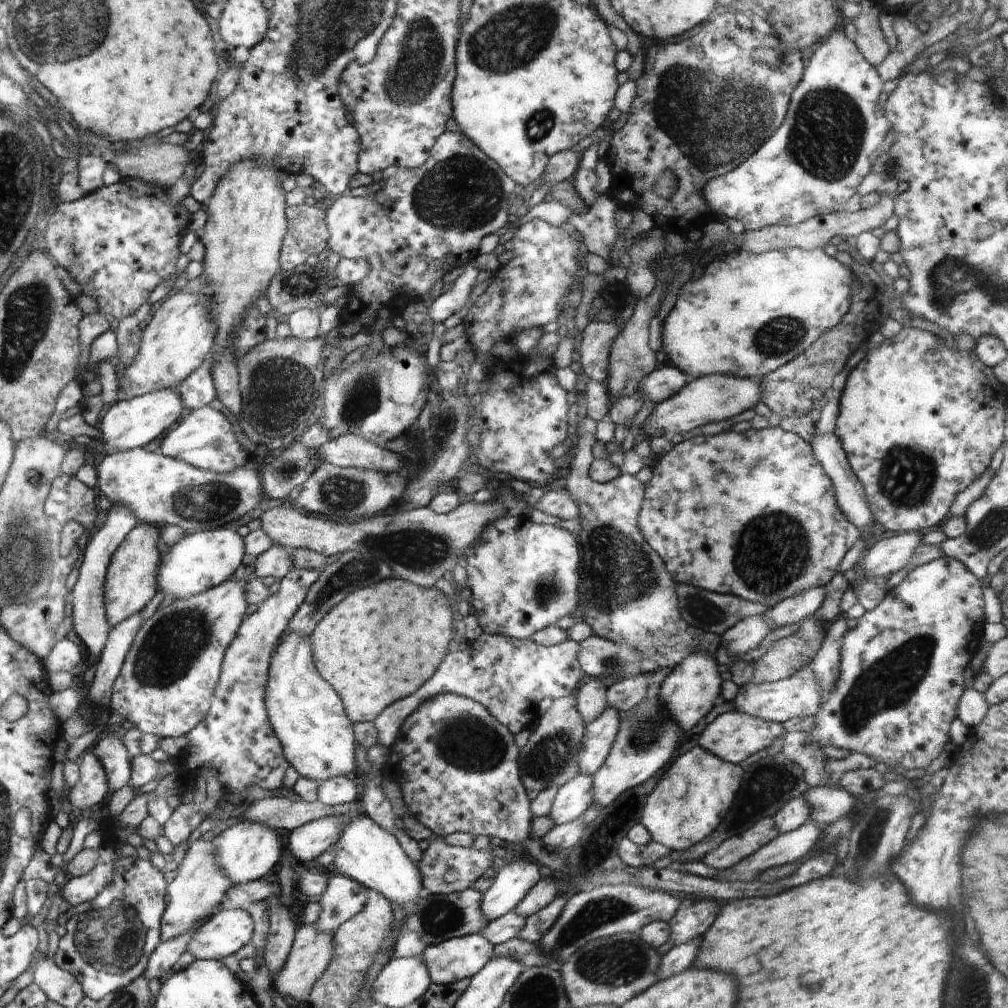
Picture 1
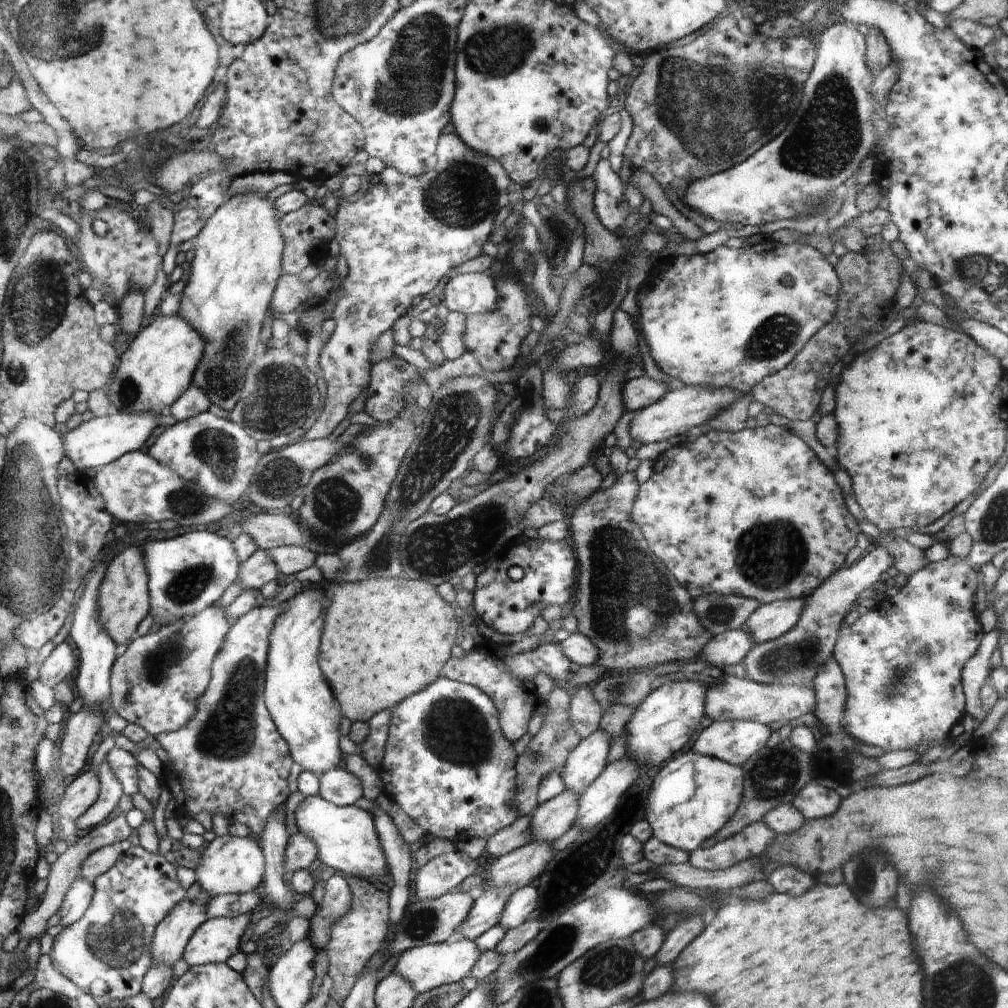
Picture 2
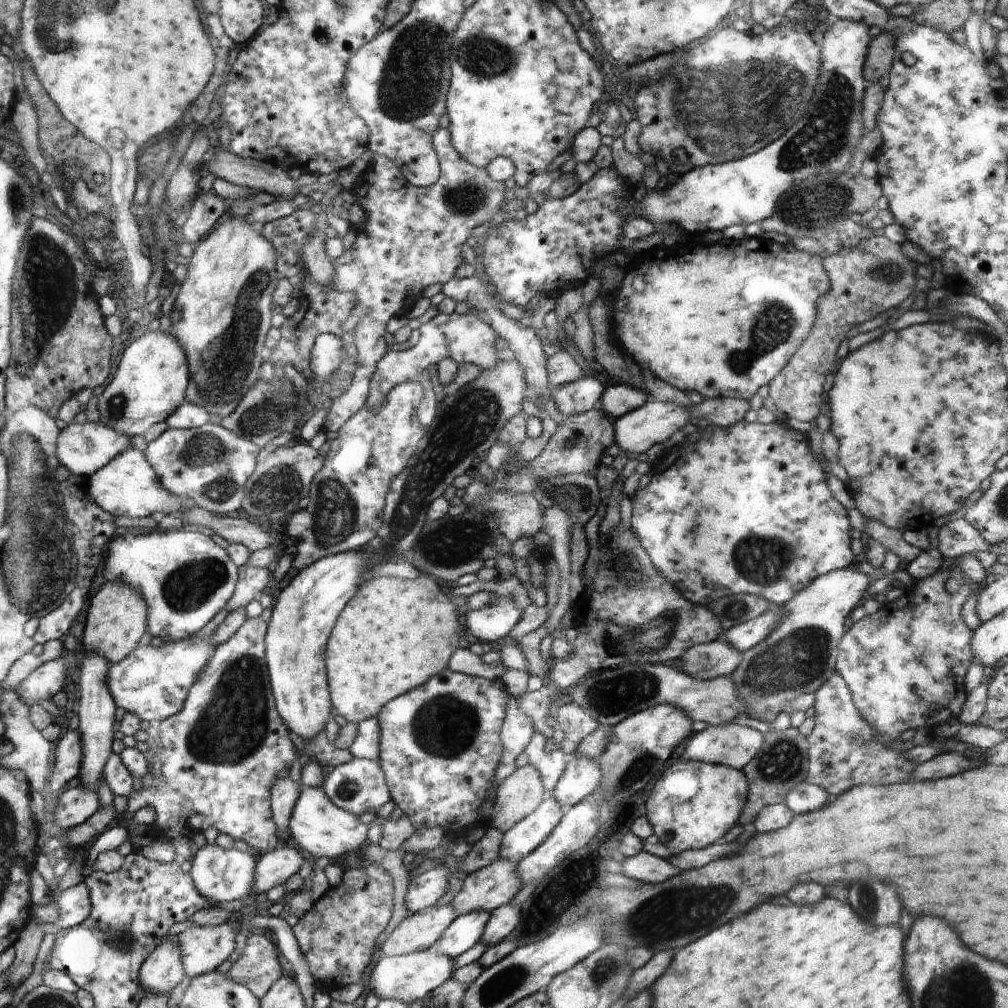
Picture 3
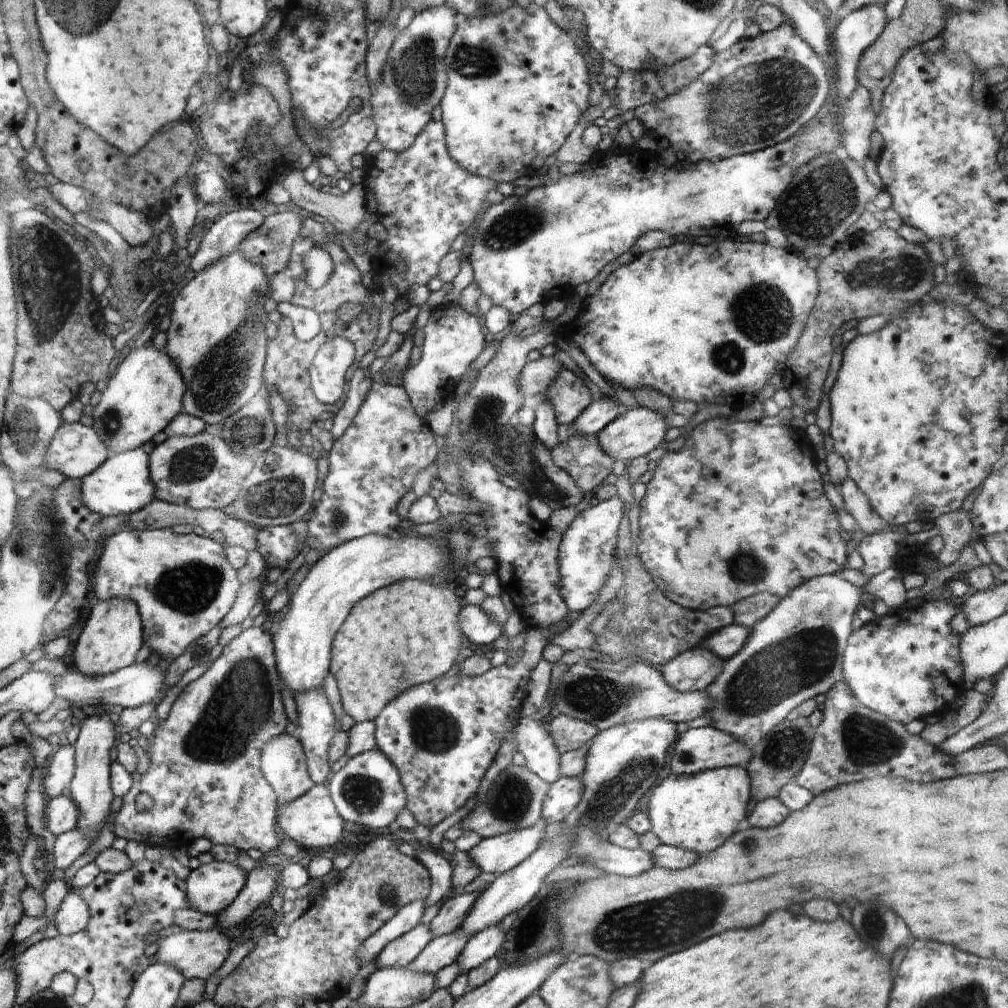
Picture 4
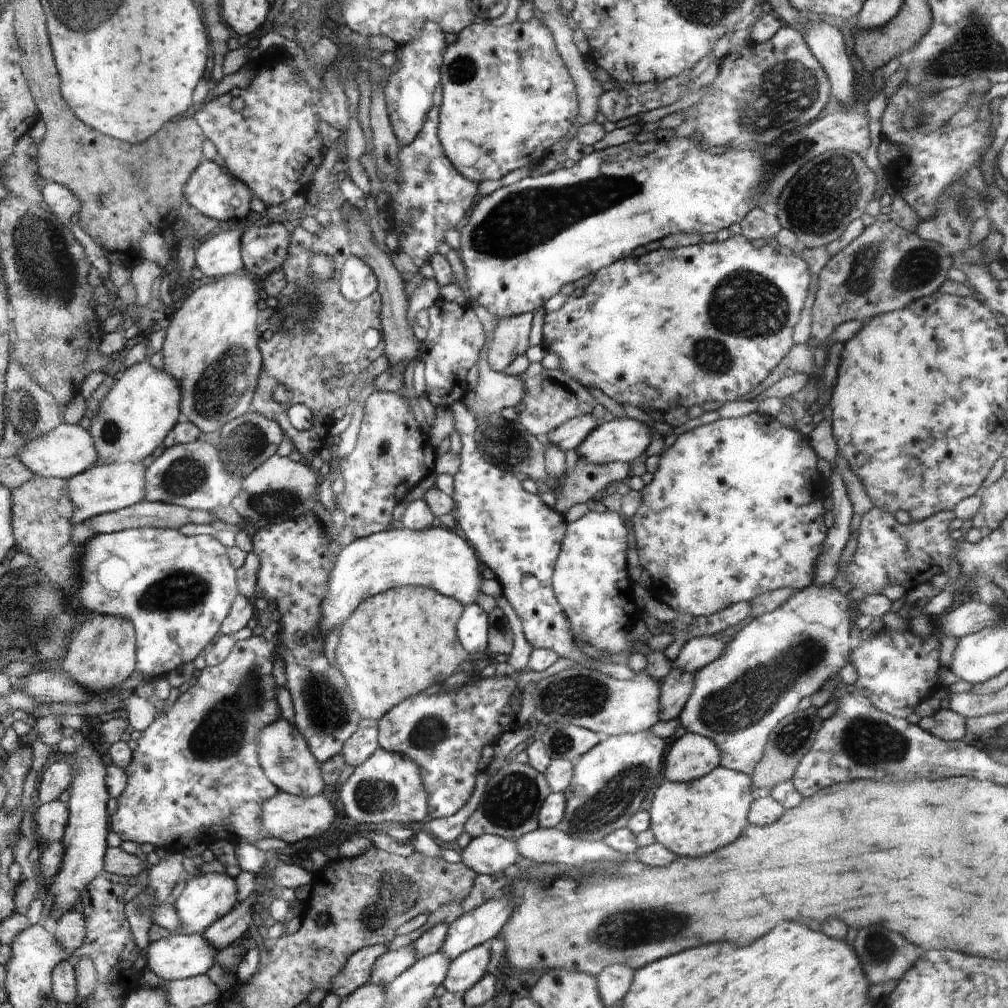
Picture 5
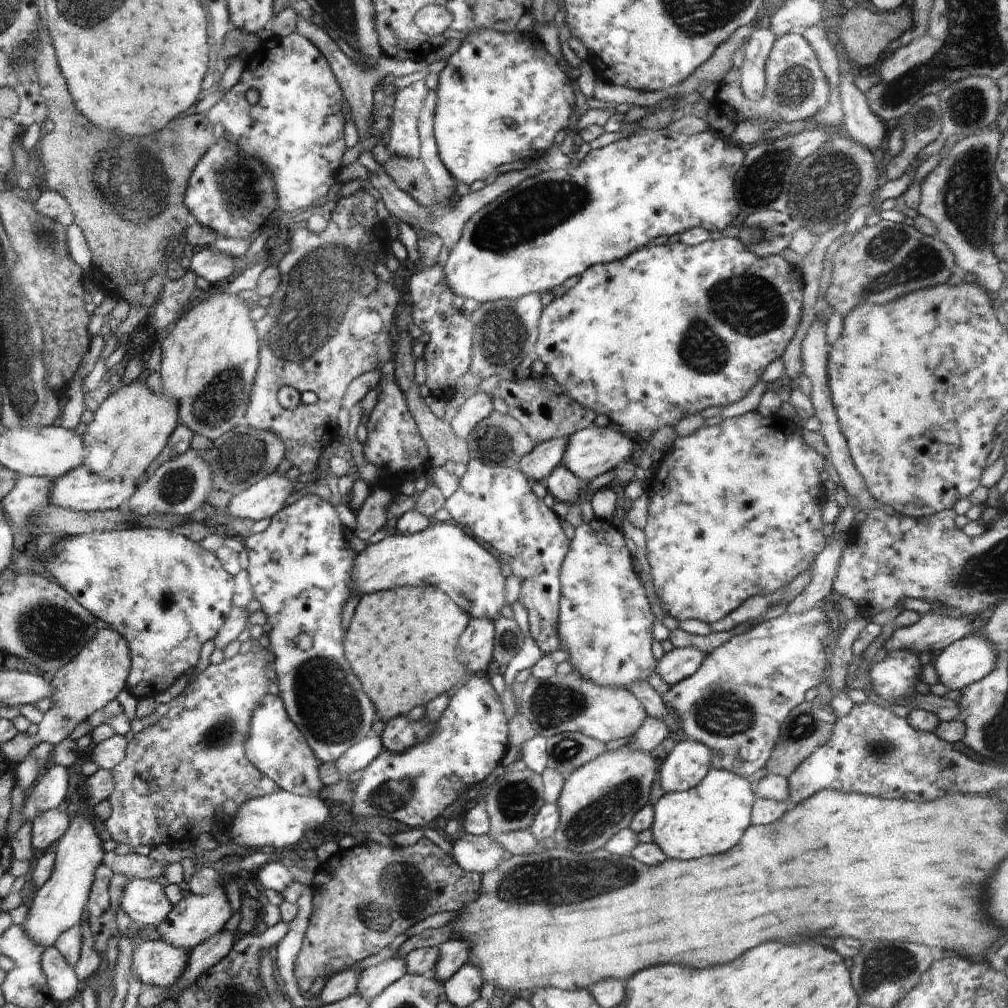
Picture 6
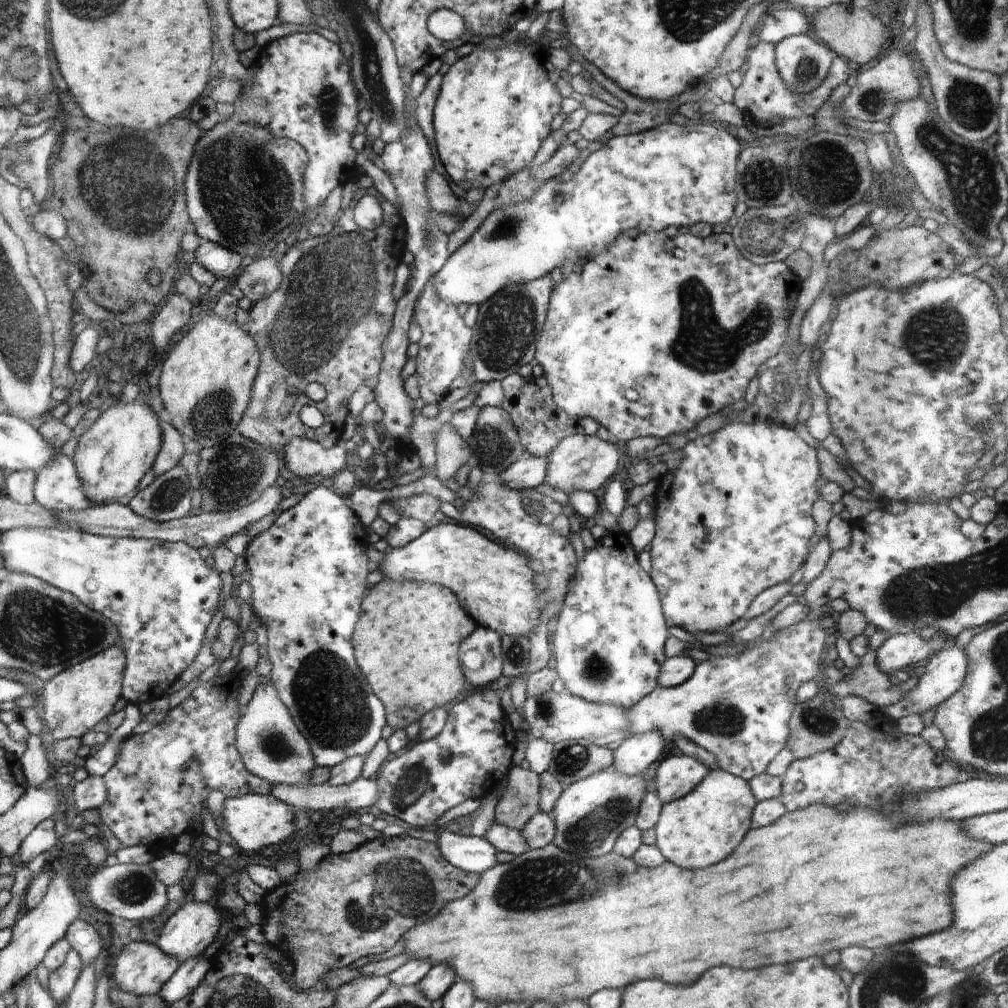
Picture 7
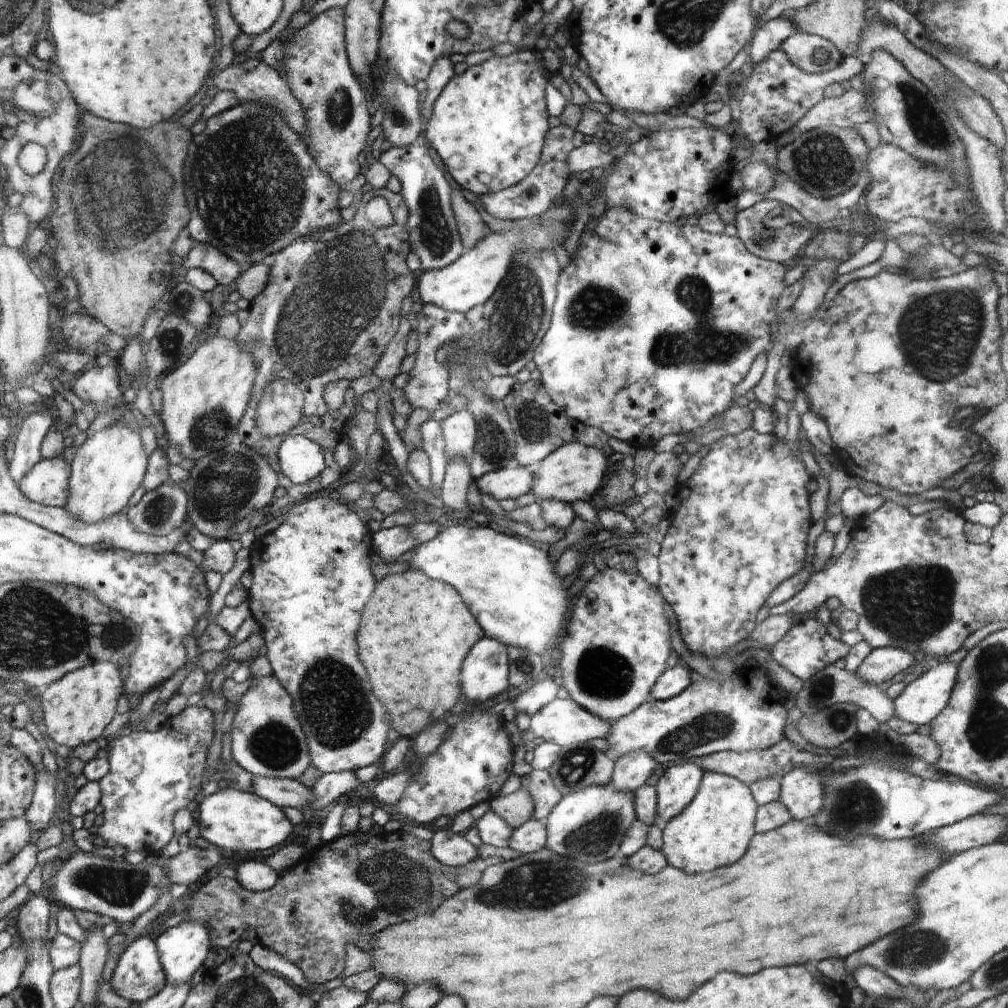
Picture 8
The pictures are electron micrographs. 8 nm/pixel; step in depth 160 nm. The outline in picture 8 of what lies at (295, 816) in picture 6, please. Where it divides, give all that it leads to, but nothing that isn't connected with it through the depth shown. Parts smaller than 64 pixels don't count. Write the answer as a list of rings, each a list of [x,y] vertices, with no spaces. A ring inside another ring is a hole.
[[[234,787],[218,788],[216,793],[200,798],[199,805],[199,836],[210,841],[220,851],[262,852],[280,846],[292,832],[292,824],[282,814],[280,807],[252,791],[241,791]]]

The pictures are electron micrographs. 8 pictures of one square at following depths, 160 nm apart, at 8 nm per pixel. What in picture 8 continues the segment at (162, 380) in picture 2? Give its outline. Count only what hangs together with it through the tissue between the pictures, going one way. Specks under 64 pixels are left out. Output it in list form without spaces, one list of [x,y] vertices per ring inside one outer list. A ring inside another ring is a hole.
[[[128,426],[100,429],[78,447],[71,463],[70,496],[64,508],[76,519],[90,524],[110,518],[128,504],[146,472],[146,454],[140,444],[139,430],[134,432]]]

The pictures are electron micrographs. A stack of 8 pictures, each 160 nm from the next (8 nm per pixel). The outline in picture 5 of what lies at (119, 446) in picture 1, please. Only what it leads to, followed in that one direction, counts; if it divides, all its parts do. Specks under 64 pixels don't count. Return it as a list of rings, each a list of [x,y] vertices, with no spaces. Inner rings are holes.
[[[60,424],[48,435],[31,440],[26,450],[17,456],[36,476],[72,478],[88,468],[94,467],[98,460],[98,452],[91,433],[80,425]]]

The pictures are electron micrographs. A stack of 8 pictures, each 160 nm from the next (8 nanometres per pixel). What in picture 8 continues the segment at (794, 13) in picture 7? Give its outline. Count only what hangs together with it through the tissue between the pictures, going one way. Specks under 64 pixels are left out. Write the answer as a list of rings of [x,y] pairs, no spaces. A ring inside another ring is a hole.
[[[788,15],[760,24],[746,48],[750,69],[760,65],[772,51],[780,49],[784,40],[795,30],[796,26]]]

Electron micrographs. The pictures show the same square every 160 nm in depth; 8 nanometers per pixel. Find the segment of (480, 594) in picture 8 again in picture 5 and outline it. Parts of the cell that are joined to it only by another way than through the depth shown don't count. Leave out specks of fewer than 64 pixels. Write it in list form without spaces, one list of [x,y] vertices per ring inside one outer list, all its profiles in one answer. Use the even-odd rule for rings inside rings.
[[[430,527],[419,531],[388,529],[356,539],[338,552],[329,572],[325,597],[321,601],[322,638],[341,628],[363,600],[404,585],[433,588],[456,599],[463,606],[476,603],[482,594],[483,564],[477,552],[457,529]]]

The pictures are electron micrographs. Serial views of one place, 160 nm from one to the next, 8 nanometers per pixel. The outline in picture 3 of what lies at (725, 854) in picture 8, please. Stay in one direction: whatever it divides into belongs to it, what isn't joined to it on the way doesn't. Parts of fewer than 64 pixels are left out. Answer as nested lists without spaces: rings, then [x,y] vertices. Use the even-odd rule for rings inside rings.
[[[678,760],[663,773],[645,802],[645,817],[652,825],[653,833],[673,855],[690,849],[703,849],[713,845],[718,838],[736,826],[747,801],[749,784],[744,771],[732,767],[705,762]]]

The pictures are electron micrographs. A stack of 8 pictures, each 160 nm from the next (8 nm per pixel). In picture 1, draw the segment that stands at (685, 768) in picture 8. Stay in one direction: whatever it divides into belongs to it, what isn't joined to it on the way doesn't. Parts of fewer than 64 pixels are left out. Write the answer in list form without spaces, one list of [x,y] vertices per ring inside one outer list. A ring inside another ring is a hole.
[[[726,711],[720,713],[712,723],[704,728],[698,742],[705,751],[711,752],[726,762],[739,765],[742,760],[752,756],[755,752],[769,747],[778,736],[785,734],[782,724],[764,720],[742,711]]]

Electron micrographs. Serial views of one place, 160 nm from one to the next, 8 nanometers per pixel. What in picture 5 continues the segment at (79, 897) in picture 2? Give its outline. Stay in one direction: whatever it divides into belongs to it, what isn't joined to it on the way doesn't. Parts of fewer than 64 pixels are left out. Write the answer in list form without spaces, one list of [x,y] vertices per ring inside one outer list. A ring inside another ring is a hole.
[[[75,910],[66,911],[58,920],[56,940],[68,954],[78,950],[87,934],[87,923],[83,914]]]

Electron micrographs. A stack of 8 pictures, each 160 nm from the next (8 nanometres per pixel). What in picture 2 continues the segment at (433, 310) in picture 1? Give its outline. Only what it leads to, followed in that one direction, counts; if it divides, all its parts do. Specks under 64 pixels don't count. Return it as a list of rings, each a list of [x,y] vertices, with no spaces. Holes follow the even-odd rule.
[[[488,273],[458,274],[444,292],[444,304],[450,312],[489,314],[498,308],[498,292]]]

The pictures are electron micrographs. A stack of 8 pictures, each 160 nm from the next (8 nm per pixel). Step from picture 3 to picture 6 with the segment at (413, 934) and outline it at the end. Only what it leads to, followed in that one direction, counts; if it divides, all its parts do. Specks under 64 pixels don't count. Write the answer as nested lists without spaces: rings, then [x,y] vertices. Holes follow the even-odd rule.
[[[388,958],[374,966],[369,966],[360,972],[357,994],[362,994],[372,1001],[383,991],[406,974],[405,960],[402,958]]]

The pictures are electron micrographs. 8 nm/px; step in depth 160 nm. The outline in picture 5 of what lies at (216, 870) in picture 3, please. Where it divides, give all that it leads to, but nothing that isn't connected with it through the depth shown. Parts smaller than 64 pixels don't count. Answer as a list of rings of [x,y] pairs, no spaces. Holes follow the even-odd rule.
[[[199,872],[186,883],[182,894],[173,903],[181,920],[182,933],[201,935],[212,923],[224,918],[237,904],[236,878],[228,874]]]

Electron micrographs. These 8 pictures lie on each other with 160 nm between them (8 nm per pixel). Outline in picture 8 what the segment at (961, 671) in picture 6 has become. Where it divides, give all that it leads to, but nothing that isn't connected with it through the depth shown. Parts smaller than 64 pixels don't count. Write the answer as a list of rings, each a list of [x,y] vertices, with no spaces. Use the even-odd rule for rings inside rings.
[[[942,663],[935,668],[919,666],[919,677],[893,700],[895,716],[915,724],[930,724],[946,708],[956,682],[957,666]]]

